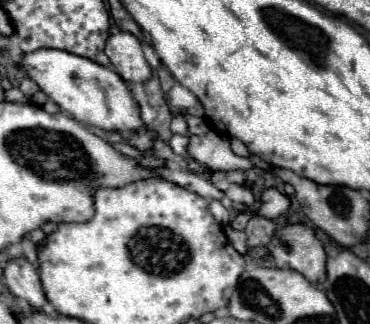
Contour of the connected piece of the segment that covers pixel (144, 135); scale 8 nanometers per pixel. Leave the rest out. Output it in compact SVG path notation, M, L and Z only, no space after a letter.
M142 129L138 135L130 137L130 145L134 145L140 151L150 151L154 147L154 133L150 133L148 129Z

